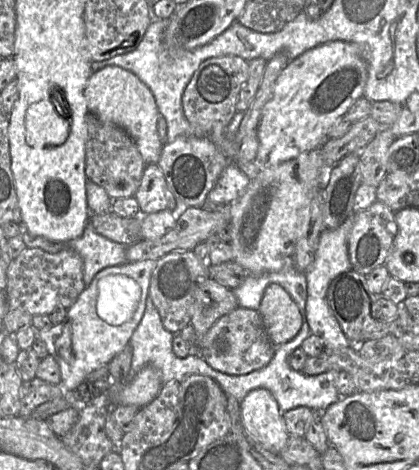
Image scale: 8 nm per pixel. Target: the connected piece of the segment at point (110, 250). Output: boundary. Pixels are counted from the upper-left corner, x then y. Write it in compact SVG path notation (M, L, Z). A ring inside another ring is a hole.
M88 225L79 238L69 241L51 241L44 237L33 236L25 230L22 232L22 238L28 248L41 248L48 253L62 250L77 252L83 261L83 280L86 287L91 284L99 271L127 262L128 246L96 233Z

